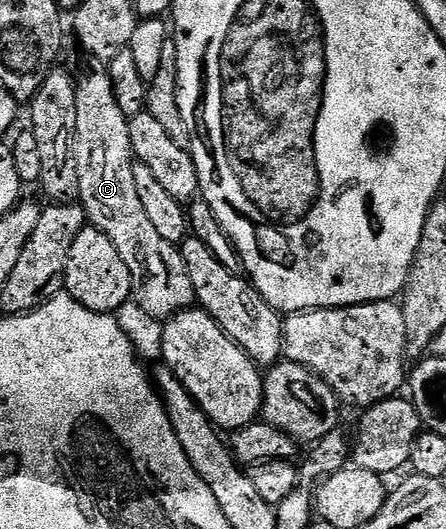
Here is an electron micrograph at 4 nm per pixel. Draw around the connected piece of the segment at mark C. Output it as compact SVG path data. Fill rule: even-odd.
M105 70L88 76L76 86L74 156L80 173L80 206L86 210L89 226L106 234L108 241L116 245L120 261L128 267L132 303L148 318L159 321L191 310L196 300L192 277L188 277L182 252L156 233L136 194L136 160L130 147L130 119L117 105L116 93L112 93L112 81Z

